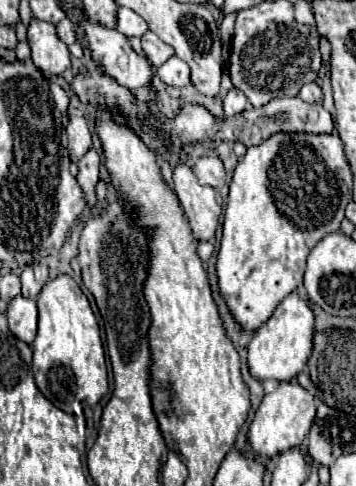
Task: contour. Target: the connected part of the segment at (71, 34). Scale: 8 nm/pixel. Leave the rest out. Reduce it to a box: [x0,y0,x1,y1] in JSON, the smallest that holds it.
[57,18,79,46]

